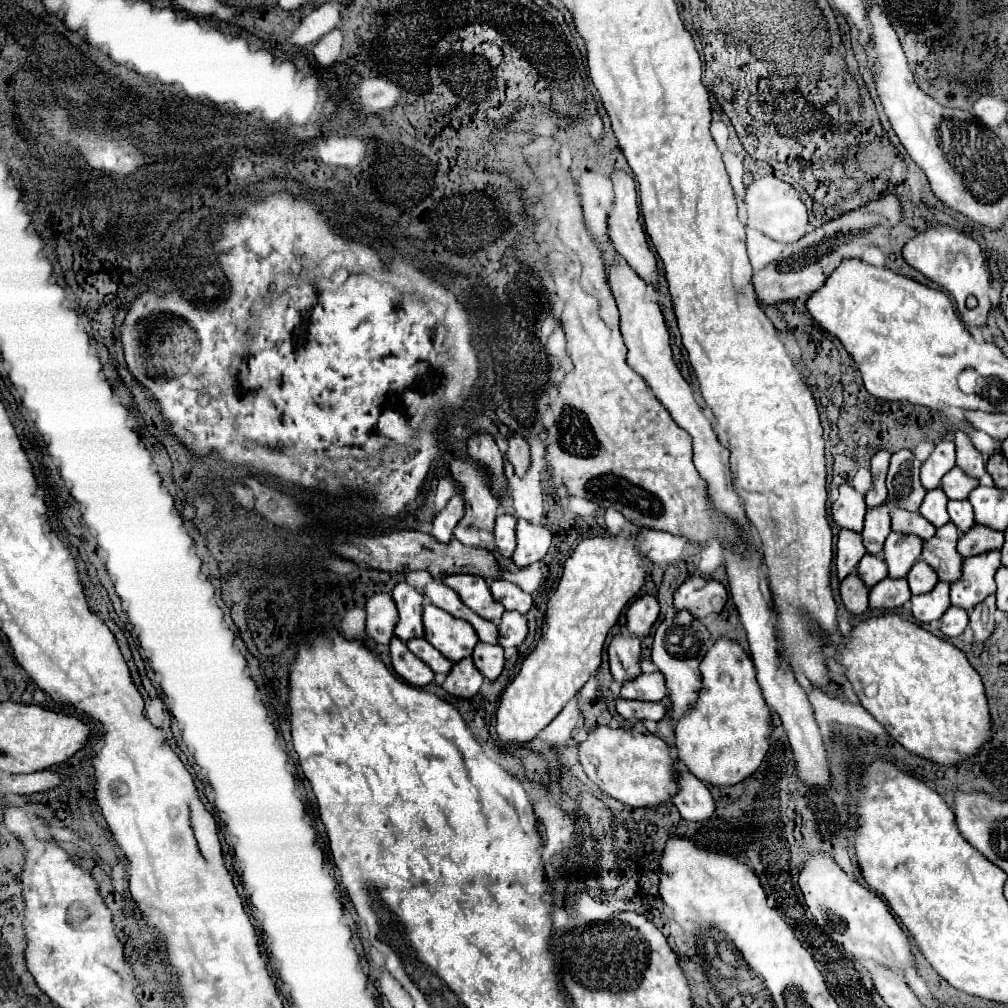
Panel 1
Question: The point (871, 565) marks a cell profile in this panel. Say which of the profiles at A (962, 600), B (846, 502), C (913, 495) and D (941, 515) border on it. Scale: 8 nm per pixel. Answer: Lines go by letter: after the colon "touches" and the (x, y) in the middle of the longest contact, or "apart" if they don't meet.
A: apart
B: apart
C: apart
D: apart

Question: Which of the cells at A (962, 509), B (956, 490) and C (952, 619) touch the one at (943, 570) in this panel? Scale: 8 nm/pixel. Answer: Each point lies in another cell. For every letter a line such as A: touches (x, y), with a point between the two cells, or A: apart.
A: touches (956, 526)
B: apart
C: apart

